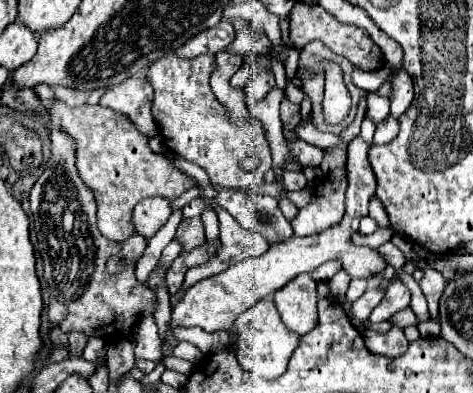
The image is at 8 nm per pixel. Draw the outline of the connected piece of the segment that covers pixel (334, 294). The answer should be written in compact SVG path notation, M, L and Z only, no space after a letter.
M341 270L341 272L337 272L329 282L327 282L327 286L329 286L329 296L331 298L345 298L345 294L347 294L347 288L349 288L349 280L351 280L351 276L345 272L345 270Z

